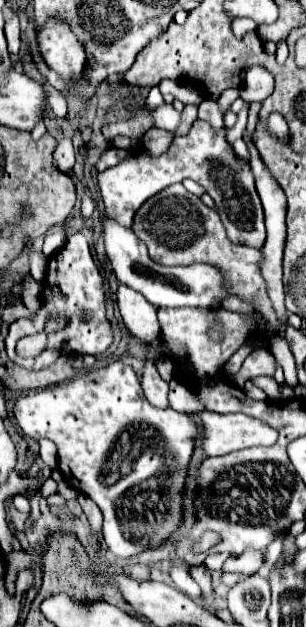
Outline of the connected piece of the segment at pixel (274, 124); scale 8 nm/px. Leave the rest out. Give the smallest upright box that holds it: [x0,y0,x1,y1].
[269,113,287,141]

